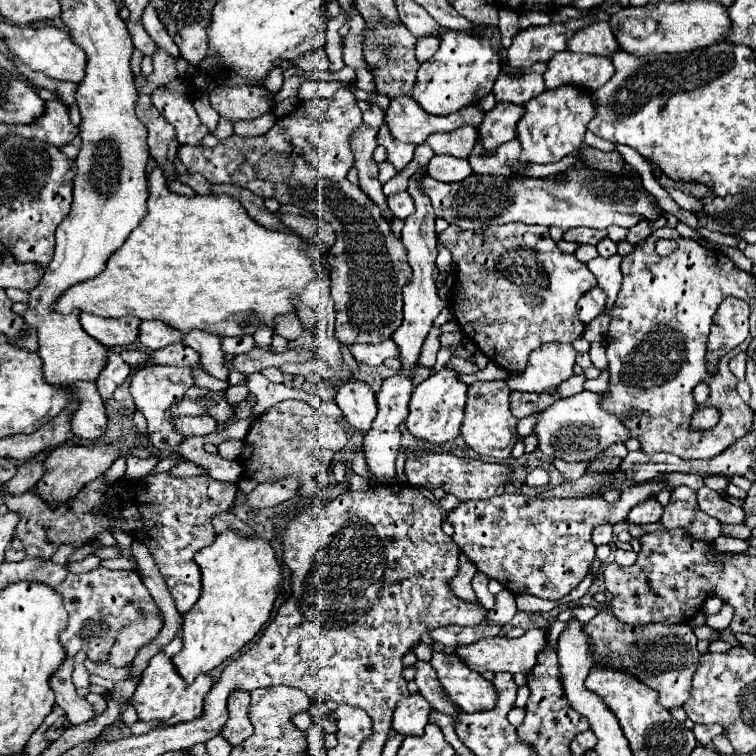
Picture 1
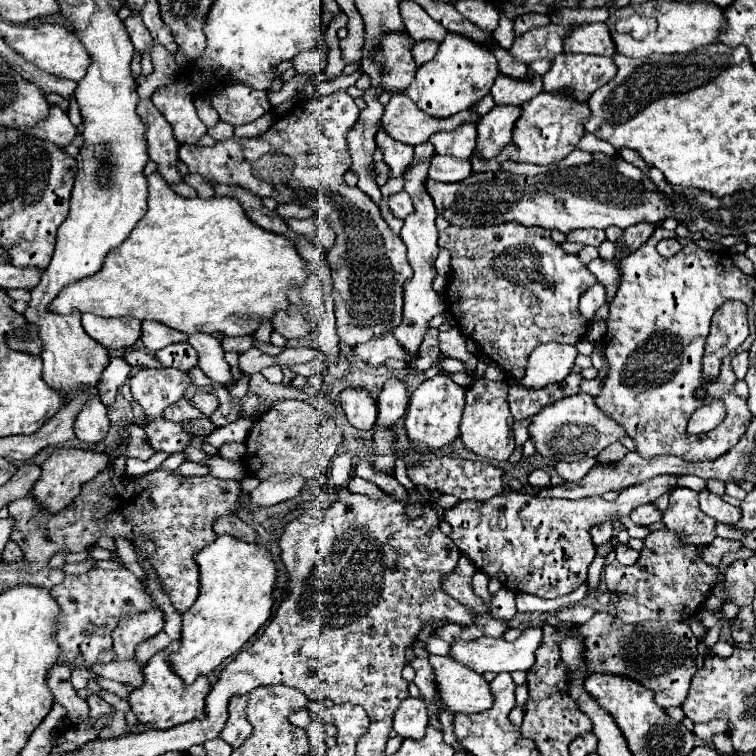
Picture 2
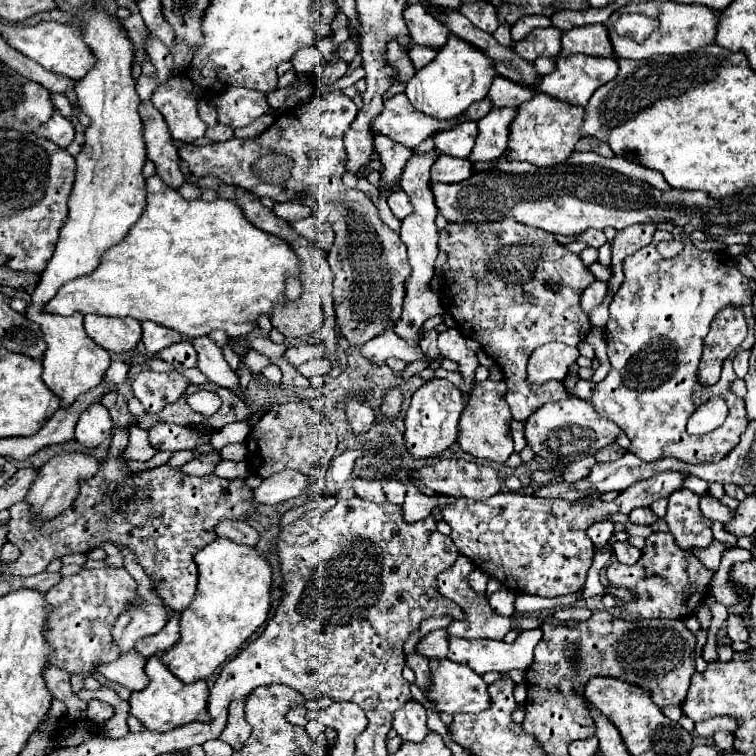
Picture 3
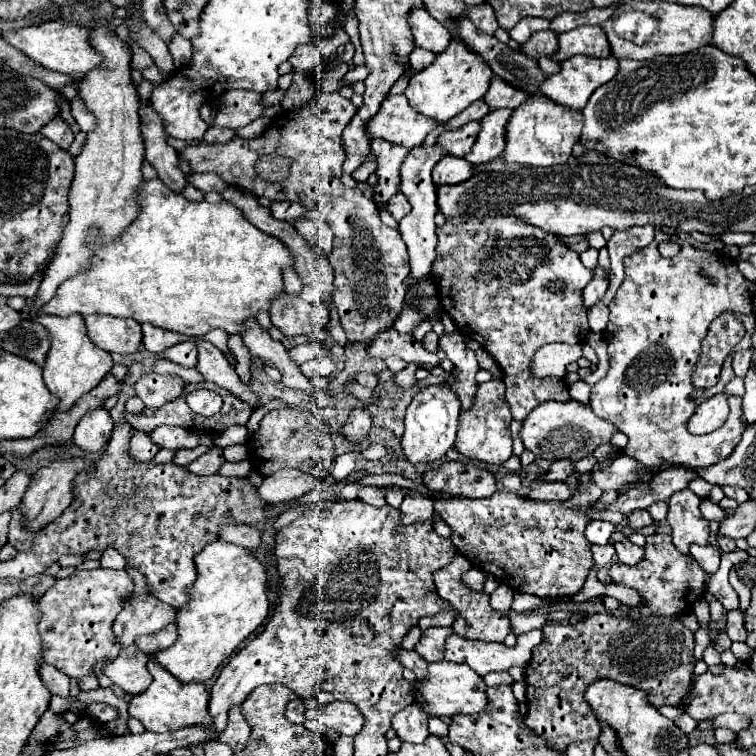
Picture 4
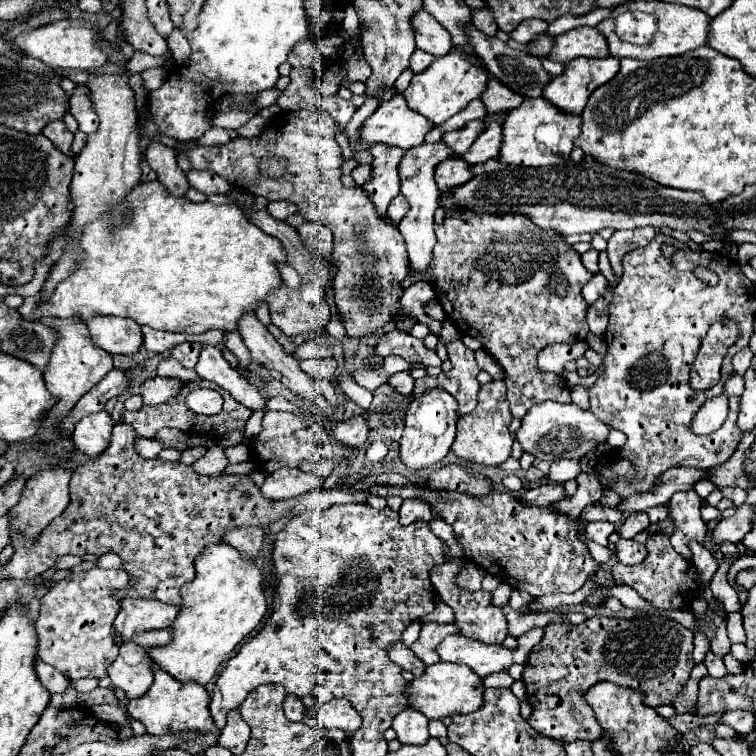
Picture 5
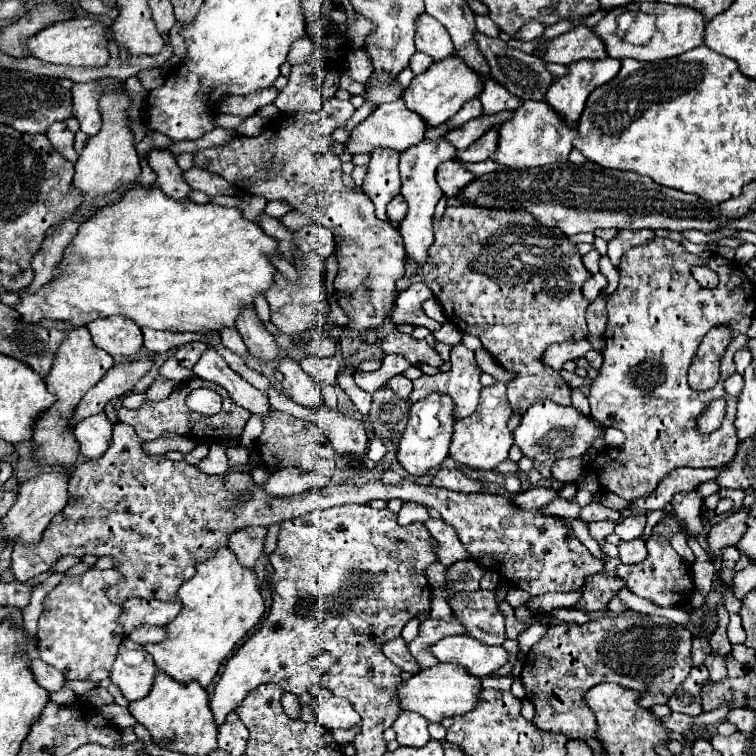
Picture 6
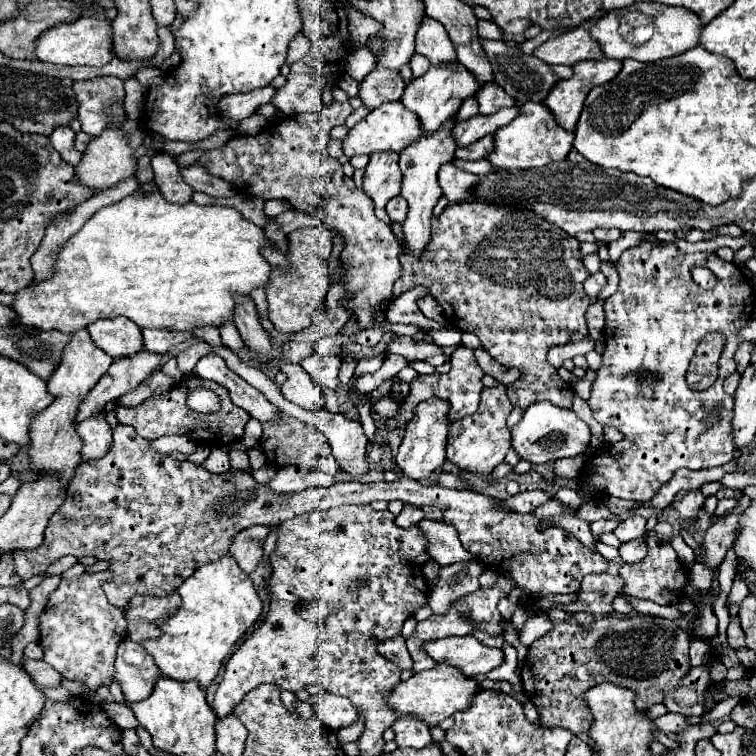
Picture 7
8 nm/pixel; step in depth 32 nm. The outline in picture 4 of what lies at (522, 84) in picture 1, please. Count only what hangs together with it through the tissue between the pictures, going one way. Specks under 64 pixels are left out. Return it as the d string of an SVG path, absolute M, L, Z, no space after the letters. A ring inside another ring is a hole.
M496 76L490 80L490 88L484 96L484 102L488 104L490 110L500 110L500 108L518 108L522 102L524 102L524 96L522 92L516 92L516 88L508 88L504 84L504 80L496 80Z

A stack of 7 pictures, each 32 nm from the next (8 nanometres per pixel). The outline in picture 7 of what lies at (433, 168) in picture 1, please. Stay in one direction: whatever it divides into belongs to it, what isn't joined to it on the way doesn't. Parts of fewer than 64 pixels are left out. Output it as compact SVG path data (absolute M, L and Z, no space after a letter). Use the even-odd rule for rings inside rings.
M448 162L448 164L444 164L440 168L438 182L442 186L444 196L450 202L464 202L464 200L470 200L472 198L472 188L478 186L480 176L470 174L470 172L464 172L464 170L460 170L460 168L456 168L456 166L452 166Z

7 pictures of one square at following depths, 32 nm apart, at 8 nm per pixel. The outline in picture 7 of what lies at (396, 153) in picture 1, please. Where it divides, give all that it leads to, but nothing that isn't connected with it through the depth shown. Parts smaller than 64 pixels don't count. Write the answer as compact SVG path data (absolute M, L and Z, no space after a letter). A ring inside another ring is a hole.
M376 152L370 156L370 162L364 170L364 192L372 198L376 216L390 224L386 214L386 204L390 198L400 194L402 172L398 168L398 154L394 152Z

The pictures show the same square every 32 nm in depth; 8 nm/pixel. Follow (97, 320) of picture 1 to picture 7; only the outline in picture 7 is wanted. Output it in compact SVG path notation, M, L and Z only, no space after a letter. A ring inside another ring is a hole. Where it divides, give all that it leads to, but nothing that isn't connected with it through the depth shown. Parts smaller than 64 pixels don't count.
M106 318L92 322L88 332L98 348L112 358L134 356L142 350L142 332L128 318Z

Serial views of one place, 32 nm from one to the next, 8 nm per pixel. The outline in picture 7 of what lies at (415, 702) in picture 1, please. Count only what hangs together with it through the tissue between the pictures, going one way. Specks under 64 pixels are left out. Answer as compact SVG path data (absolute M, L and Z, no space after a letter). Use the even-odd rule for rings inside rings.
M396 720L392 730L396 732L398 748L426 748L432 742L432 734L420 720Z

